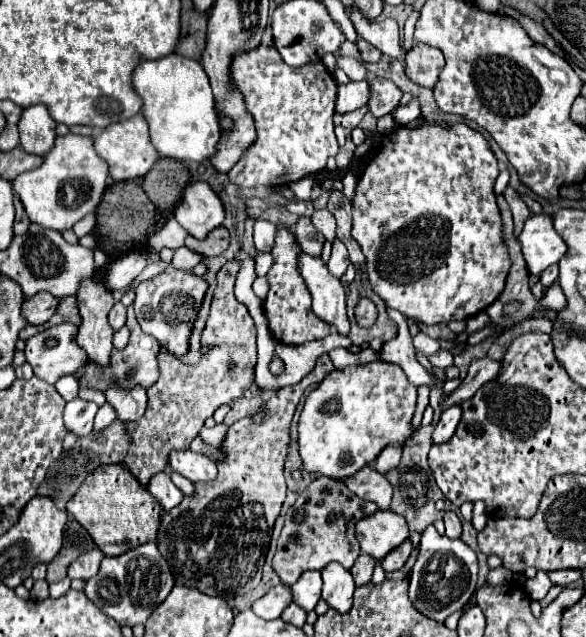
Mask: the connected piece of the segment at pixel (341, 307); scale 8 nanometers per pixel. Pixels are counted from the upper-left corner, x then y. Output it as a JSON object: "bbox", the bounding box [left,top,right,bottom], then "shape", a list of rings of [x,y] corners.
{"bbox":[297,251,349,333],"shape":[[[305,251],[299,253],[297,269],[307,283],[307,289],[313,297],[313,313],[331,323],[337,333],[349,333],[349,319],[345,313],[345,293],[337,277],[333,277],[323,263],[321,257],[307,255]]]}

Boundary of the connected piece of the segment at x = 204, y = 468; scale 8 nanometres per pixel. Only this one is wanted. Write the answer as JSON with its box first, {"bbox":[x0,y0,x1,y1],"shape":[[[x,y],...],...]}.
{"bbox":[169,449,217,483],"shape":[[[191,449],[173,451],[169,465],[173,471],[177,471],[179,475],[187,477],[193,483],[211,481],[213,477],[217,477],[217,465],[203,455],[195,455]]]}

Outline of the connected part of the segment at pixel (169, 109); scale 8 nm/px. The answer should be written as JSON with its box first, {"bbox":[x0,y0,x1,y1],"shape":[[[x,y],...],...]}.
{"bbox":[133,53,221,161],"shape":[[[177,53],[145,61],[133,73],[133,87],[143,97],[141,113],[149,123],[151,143],[161,157],[179,161],[203,161],[213,157],[221,133],[211,85],[199,61],[185,59]]]}

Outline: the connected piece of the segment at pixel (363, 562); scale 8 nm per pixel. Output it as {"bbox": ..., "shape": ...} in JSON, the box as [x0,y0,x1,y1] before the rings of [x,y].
{"bbox":[351,555,377,587],"shape":[[[359,555],[359,557],[357,557],[355,565],[351,567],[351,575],[353,575],[357,587],[361,587],[361,585],[365,585],[365,583],[371,581],[375,563],[377,563],[377,561],[375,561],[373,557],[369,557],[369,555]]]}

